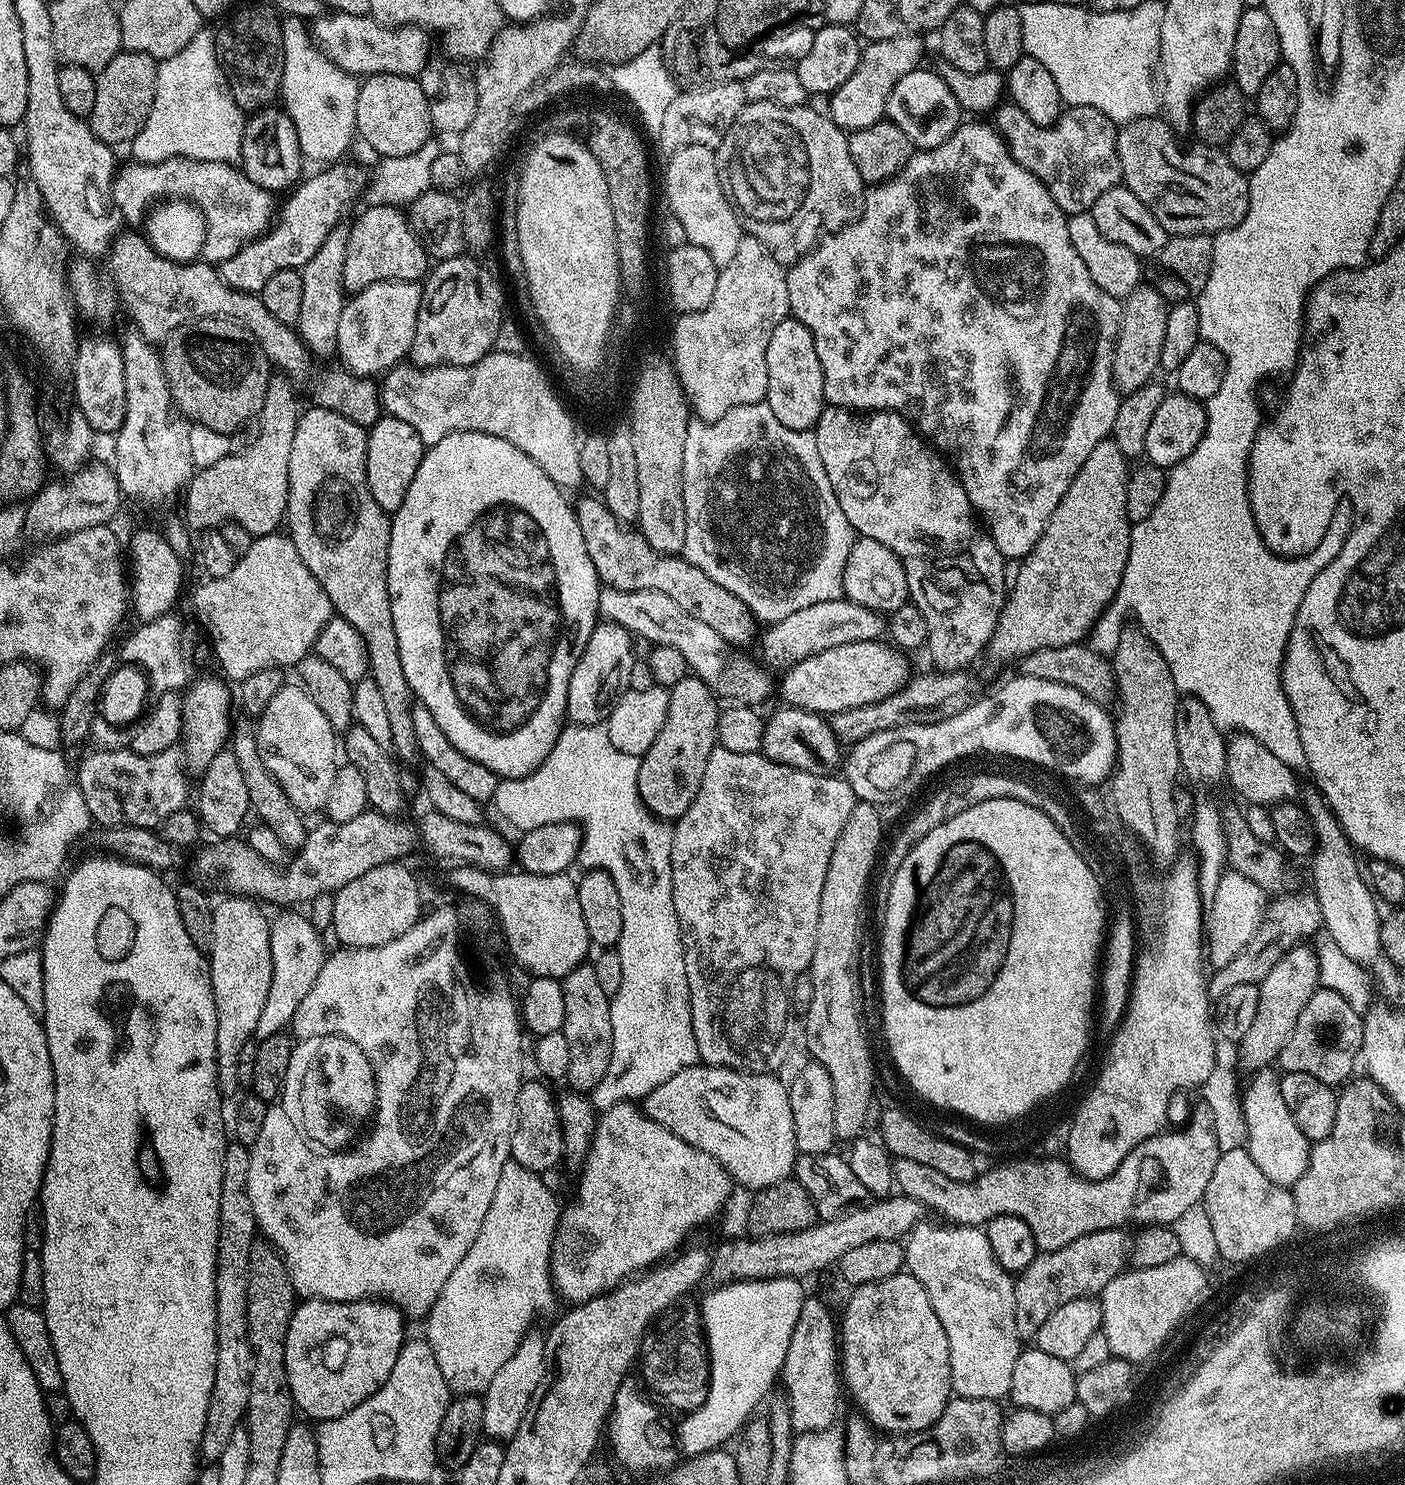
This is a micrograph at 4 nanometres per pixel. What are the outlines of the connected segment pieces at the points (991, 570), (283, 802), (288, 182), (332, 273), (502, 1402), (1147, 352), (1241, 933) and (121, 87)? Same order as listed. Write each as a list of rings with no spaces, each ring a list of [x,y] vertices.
[[[828,406],[825,407],[824,412],[818,418],[814,431],[818,442],[818,455],[822,457],[822,466],[826,466],[830,486],[838,498],[838,506],[842,506],[842,514],[846,514],[846,518],[850,522],[852,531],[866,538],[874,538],[878,542],[882,542],[882,546],[894,550],[894,554],[898,554],[898,558],[906,570],[908,595],[911,603],[916,604],[918,610],[922,610],[922,618],[926,618],[926,630],[928,631],[926,652],[932,655],[931,667],[942,672],[958,672],[967,669],[969,667],[967,664],[979,652],[983,653],[987,649],[990,638],[996,629],[1000,611],[1004,608],[1006,599],[1006,581],[1004,579],[1006,558],[1000,553],[998,546],[994,546],[991,536],[988,535],[982,527],[981,521],[974,515],[973,506],[968,501],[966,490],[960,484],[955,471],[946,463],[945,457],[929,447],[918,435],[916,429],[907,420],[903,420],[897,412],[873,412],[867,416],[857,414],[847,408]]]
[[[237,719],[232,725],[230,751],[234,754],[234,758],[238,758],[238,766],[242,769],[246,781],[246,794],[250,794],[250,809],[255,815],[256,812],[260,815],[259,823],[270,826],[270,830],[274,830],[274,835],[282,841],[282,846],[286,846],[289,850],[301,848],[308,837],[309,825],[304,824],[305,817],[300,809],[294,806],[294,802],[290,802],[290,798],[286,798],[286,790],[282,790],[274,774],[266,770],[266,762],[262,762],[262,754],[258,750],[255,727],[251,723],[248,725],[247,719],[244,720]]]
[[[265,107],[260,111],[253,111],[245,119],[238,164],[250,182],[273,194],[279,194],[283,188],[291,189],[301,179],[302,157],[298,146],[298,134],[294,130],[294,122],[290,122],[283,107]]]
[[[342,222],[326,236],[313,258],[299,269],[302,278],[301,313],[295,327],[305,348],[313,357],[332,358],[336,353],[339,319],[346,303],[342,267],[351,225]]]
[[[529,1330],[522,1338],[518,1350],[505,1364],[490,1386],[482,1394],[484,1405],[482,1406],[483,1435],[497,1442],[507,1442],[522,1426],[522,1418],[526,1418],[526,1410],[530,1406],[530,1398],[534,1398],[534,1390],[538,1390],[538,1382],[544,1377],[544,1337],[543,1331]]]
[[[1142,282],[1123,300],[1120,332],[1117,334],[1112,376],[1117,389],[1127,394],[1153,383],[1155,372],[1161,371],[1162,341],[1166,339],[1169,301],[1148,282]]]
[[[1226,870],[1220,876],[1214,898],[1208,902],[1206,912],[1206,956],[1211,967],[1217,969],[1226,966],[1253,940],[1264,920],[1267,905],[1267,893],[1250,878],[1231,870]]]
[[[121,50],[96,76],[98,94],[90,117],[92,132],[98,139],[113,146],[131,145],[132,139],[146,126],[150,106],[154,106],[154,90],[158,82],[158,61],[150,54]]]

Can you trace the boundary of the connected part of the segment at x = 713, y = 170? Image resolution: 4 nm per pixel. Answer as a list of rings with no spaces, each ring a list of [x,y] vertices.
[[[695,144],[671,153],[667,157],[668,169],[664,172],[664,192],[668,195],[667,211],[676,215],[686,230],[687,243],[702,246],[717,268],[722,269],[734,253],[742,235],[739,218],[730,206],[722,186],[718,182],[716,153],[709,145]]]

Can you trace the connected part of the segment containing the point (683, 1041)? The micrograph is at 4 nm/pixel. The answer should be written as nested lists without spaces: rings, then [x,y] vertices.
[[[603,723],[568,726],[561,731],[554,750],[550,750],[550,754],[544,759],[542,766],[538,766],[538,770],[534,770],[529,776],[524,776],[523,778],[514,778],[513,780],[501,779],[497,783],[496,793],[491,798],[491,803],[493,805],[496,804],[497,814],[506,823],[520,828],[519,831],[521,833],[529,832],[538,826],[546,826],[547,824],[562,824],[565,822],[579,824],[582,833],[580,838],[580,854],[578,857],[579,863],[581,865],[584,863],[585,865],[583,867],[588,870],[601,868],[603,872],[608,872],[610,878],[614,880],[614,886],[618,886],[618,898],[620,899],[620,909],[622,910],[622,934],[614,951],[618,958],[621,959],[622,984],[618,987],[617,992],[610,997],[610,1026],[614,1034],[614,1046],[610,1054],[610,1066],[606,1066],[606,1074],[602,1074],[602,1080],[598,1082],[598,1086],[592,1088],[590,1093],[592,1107],[597,1110],[607,1110],[619,1104],[643,1101],[644,1097],[650,1094],[650,1090],[662,1086],[662,1082],[666,1082],[669,1078],[674,1078],[674,1074],[678,1074],[678,1070],[692,1068],[700,1060],[698,1042],[694,1042],[694,1034],[692,1033],[692,1011],[690,1010],[688,983],[686,982],[684,943],[682,942],[682,934],[680,933],[678,914],[674,910],[672,863],[670,862],[670,854],[672,853],[672,828],[665,821],[657,820],[641,802],[640,795],[638,794],[638,786],[636,785],[637,763],[636,756],[622,754],[618,750],[614,750],[614,746],[608,737],[608,729]]]

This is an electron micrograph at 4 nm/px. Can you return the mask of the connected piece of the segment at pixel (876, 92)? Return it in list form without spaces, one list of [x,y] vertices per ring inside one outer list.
[[[899,36],[889,40],[873,40],[863,45],[854,74],[850,74],[850,78],[846,78],[846,82],[831,93],[829,100],[832,101],[826,107],[827,115],[837,127],[851,134],[885,119],[890,90],[894,90],[900,79],[921,63],[920,55],[924,52],[922,41],[920,36]]]

